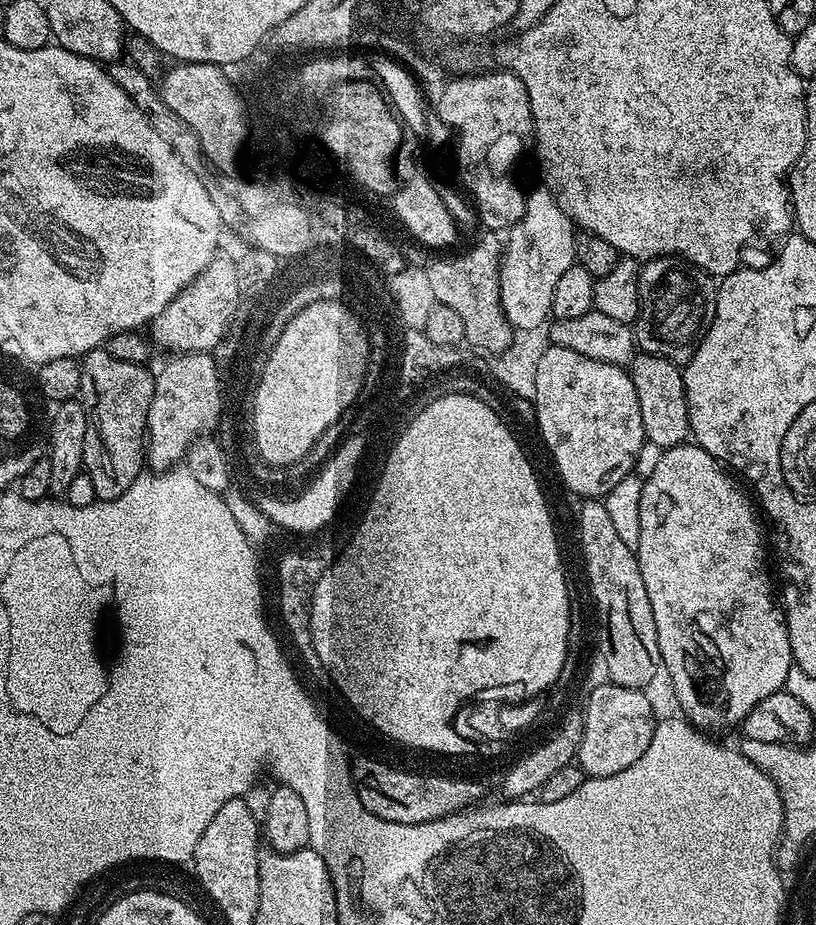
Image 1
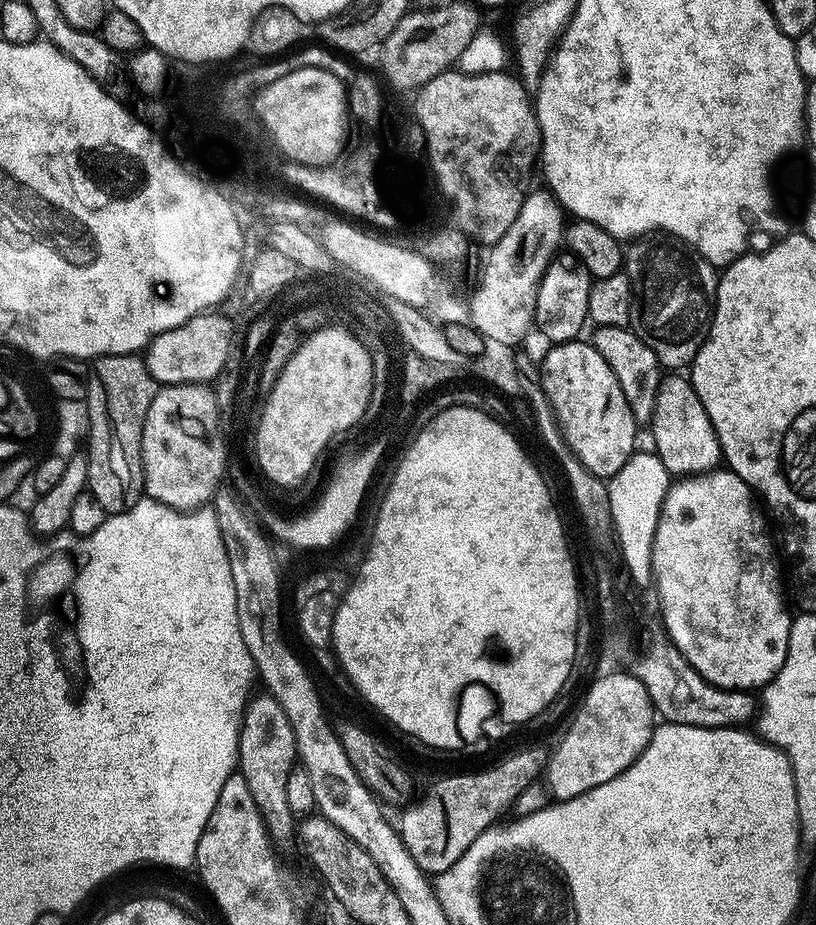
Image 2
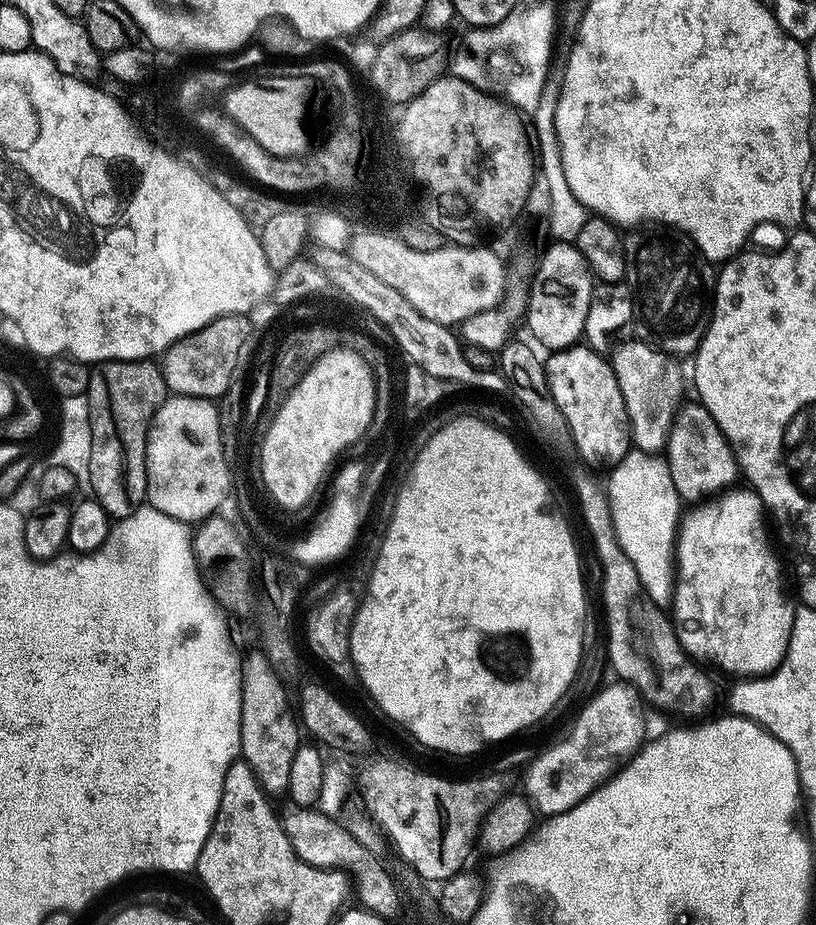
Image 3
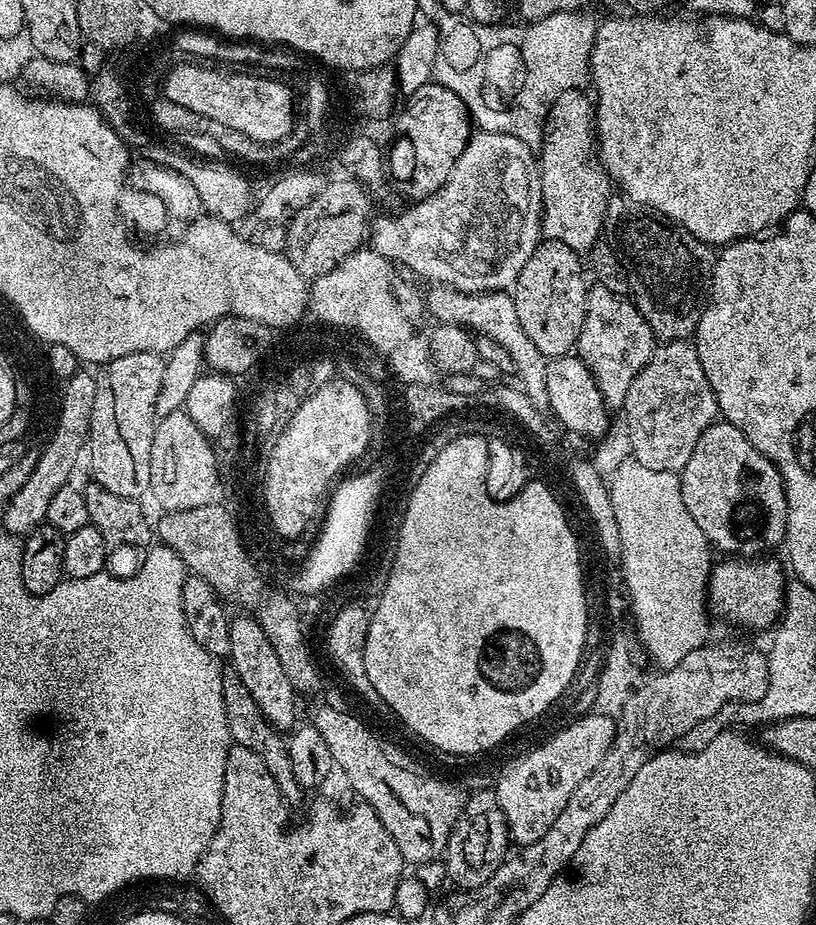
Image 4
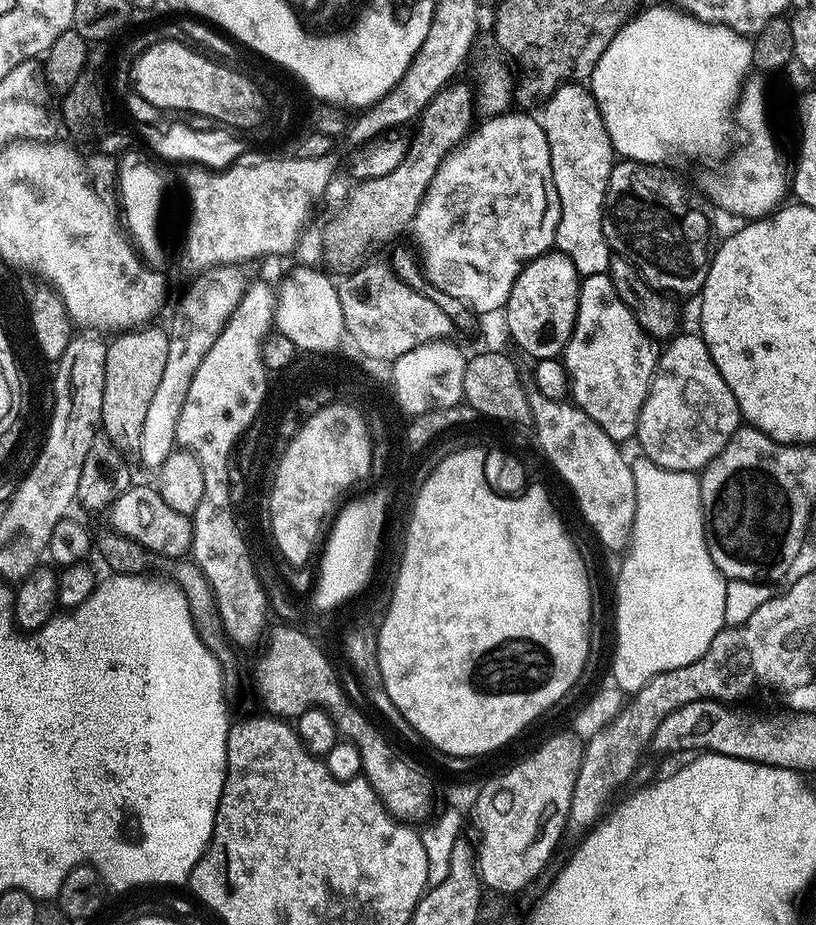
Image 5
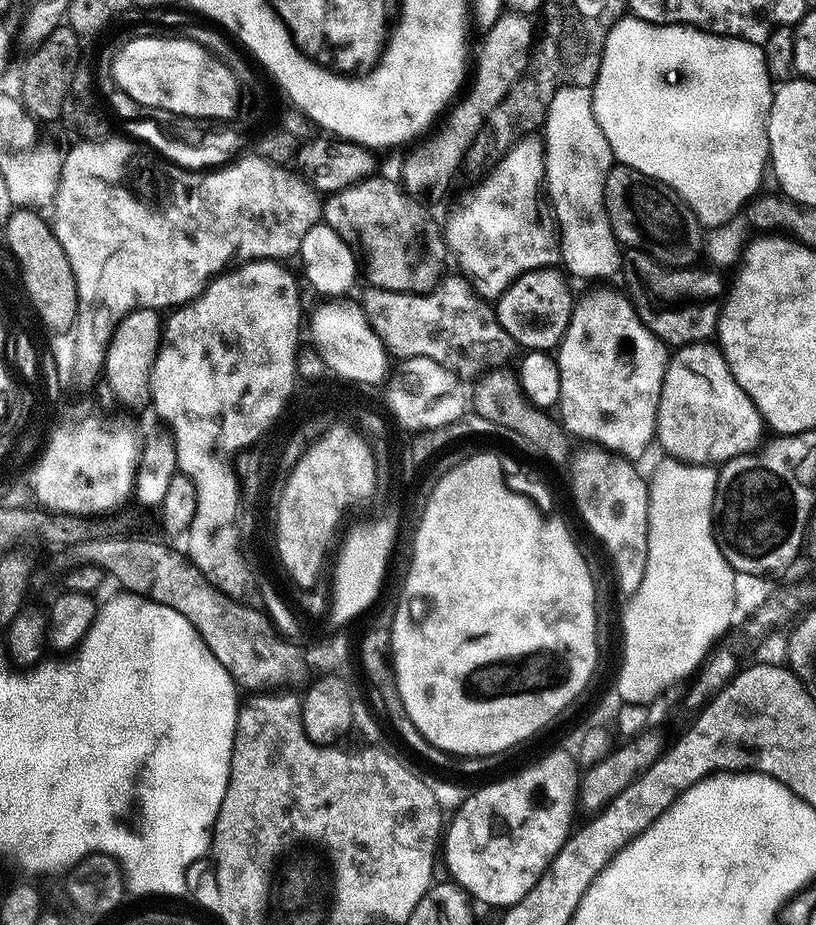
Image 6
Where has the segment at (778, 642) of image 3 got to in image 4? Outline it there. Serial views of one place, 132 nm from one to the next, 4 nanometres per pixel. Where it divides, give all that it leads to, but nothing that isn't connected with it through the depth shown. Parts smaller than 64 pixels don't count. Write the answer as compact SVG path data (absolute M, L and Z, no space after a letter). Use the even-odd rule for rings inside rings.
M724 560L711 565L706 585L706 608L713 617L721 616L744 628L764 628L781 615L784 607L786 572L776 560Z

